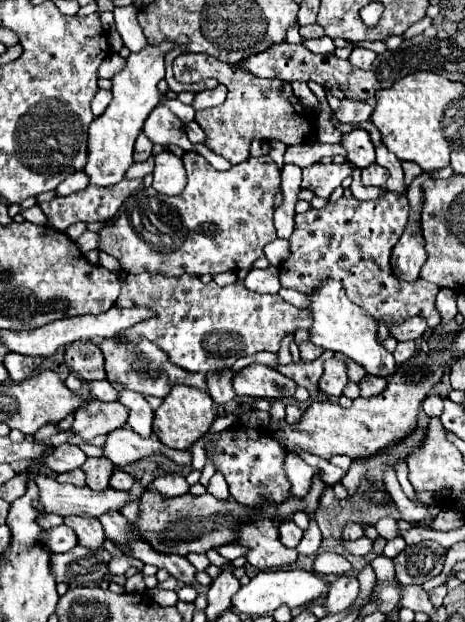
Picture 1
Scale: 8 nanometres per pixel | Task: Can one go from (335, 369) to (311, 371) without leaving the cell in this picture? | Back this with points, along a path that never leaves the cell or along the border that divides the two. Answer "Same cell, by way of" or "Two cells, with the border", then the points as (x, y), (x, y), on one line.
Two cells, with the border (318, 389), (319, 380), (323, 375), (323, 362), (325, 362), (325, 360), (328, 360), (329, 358), (335, 357)

